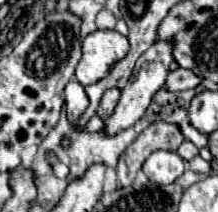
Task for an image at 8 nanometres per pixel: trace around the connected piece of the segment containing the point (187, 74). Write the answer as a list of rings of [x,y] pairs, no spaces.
[[[176,69],[168,73],[164,87],[168,91],[186,91],[186,89],[194,89],[198,83],[200,83],[200,77],[196,77],[192,71]]]

